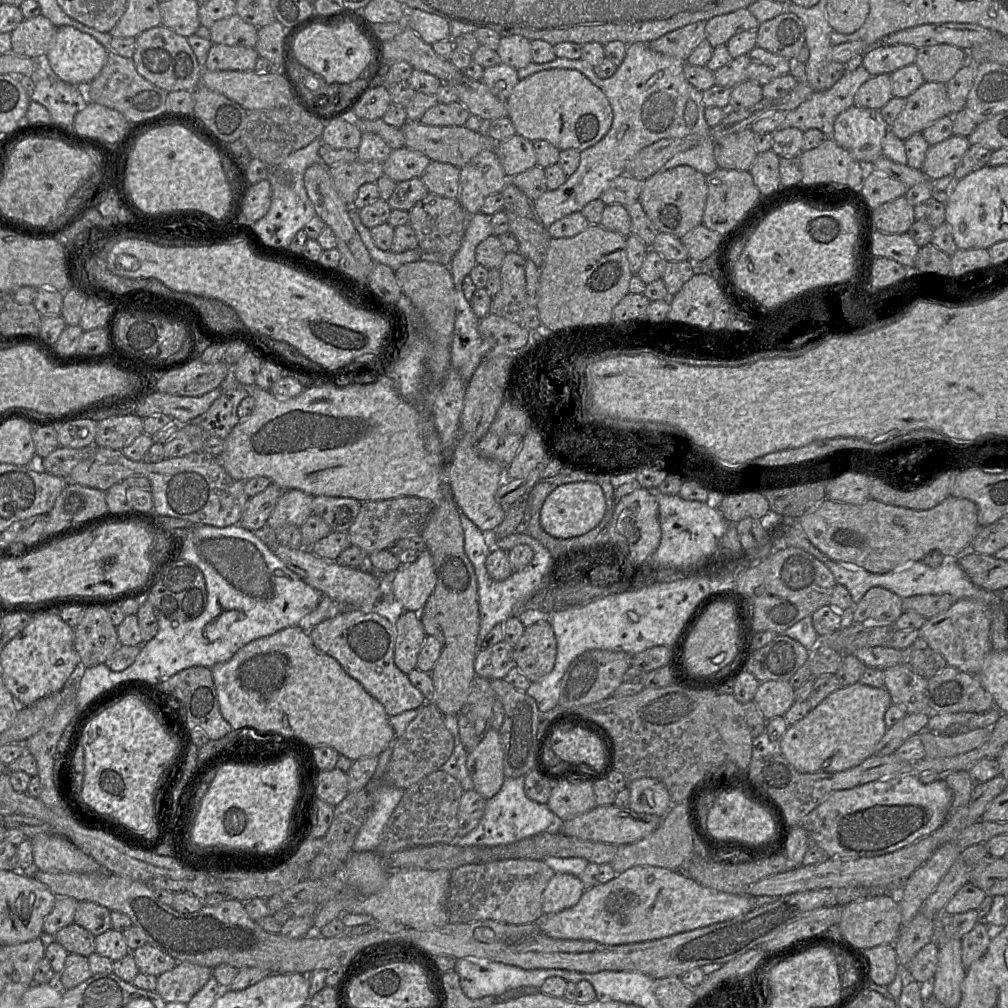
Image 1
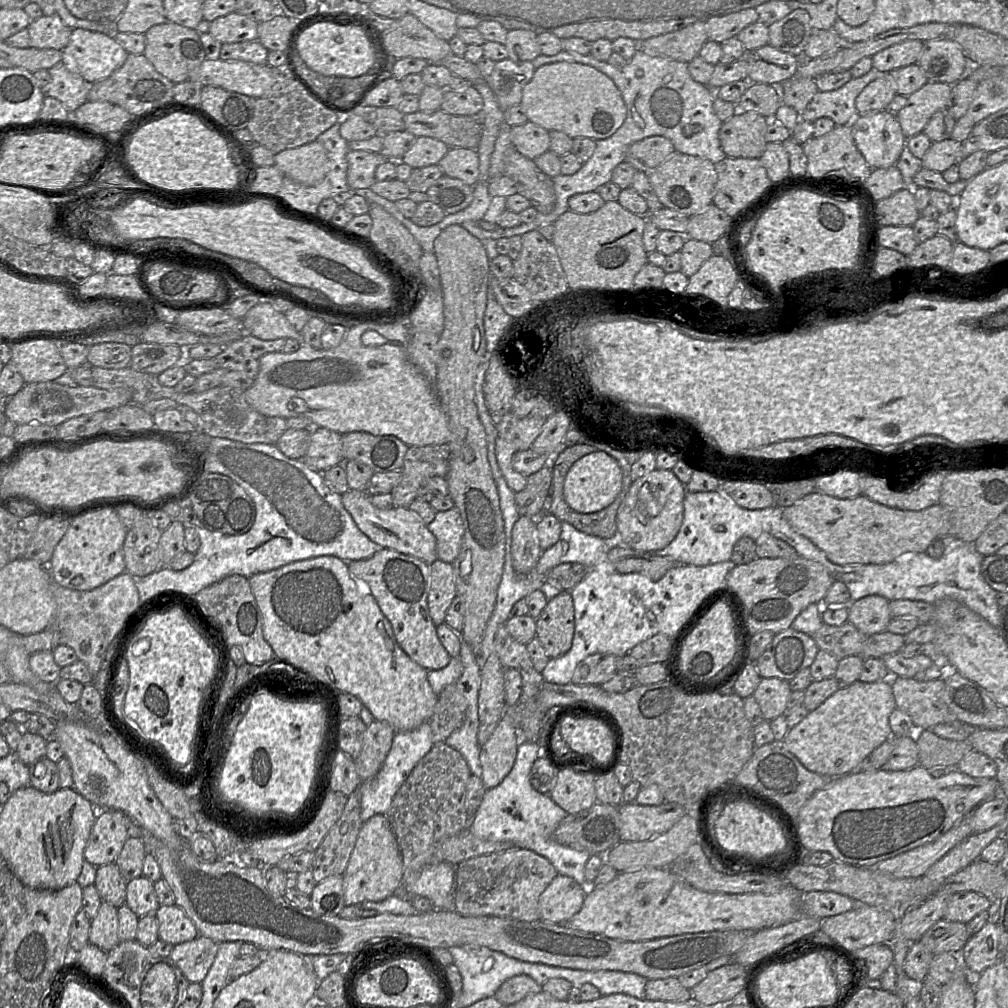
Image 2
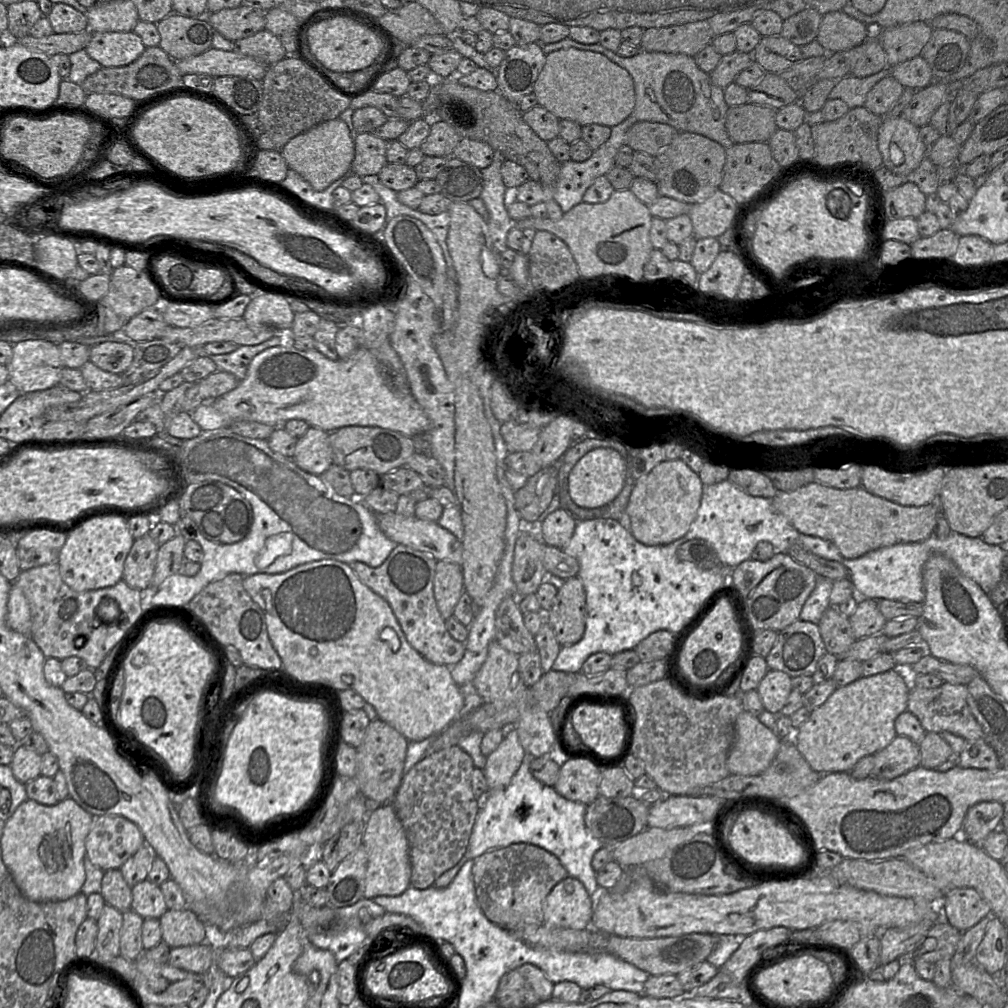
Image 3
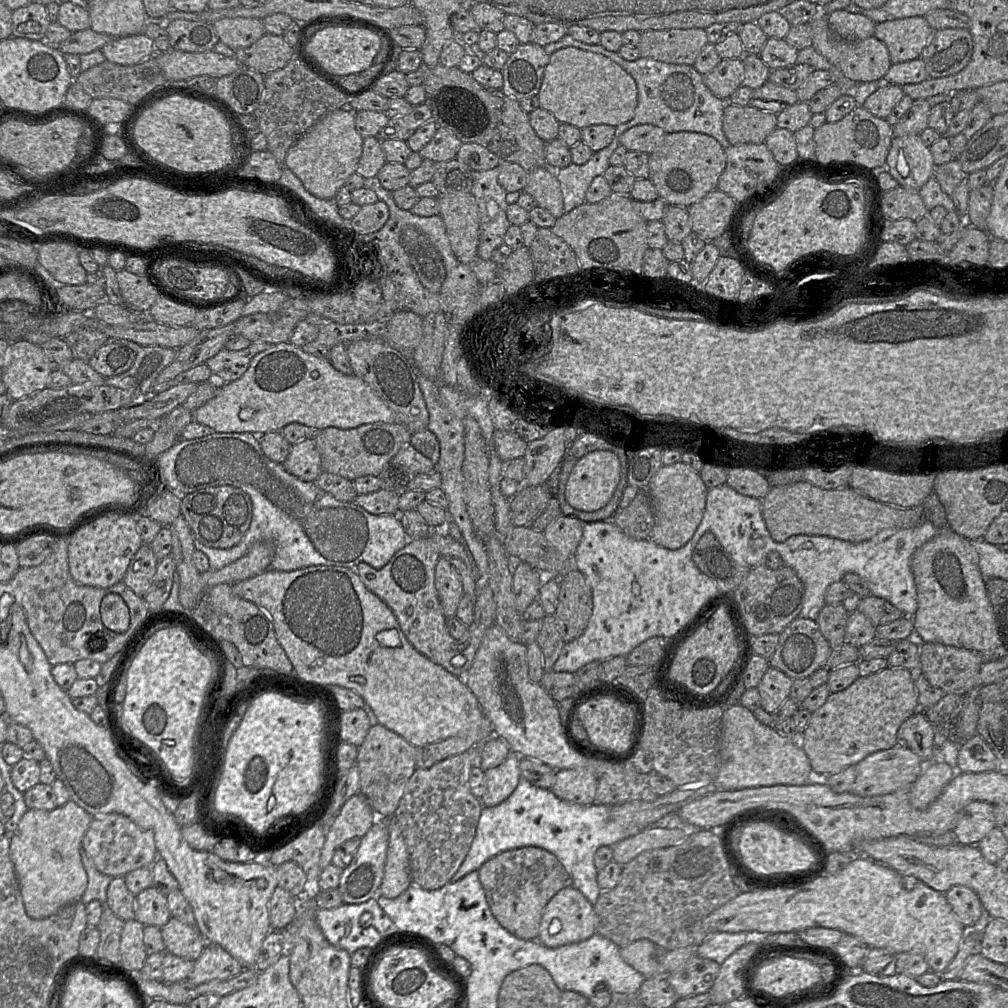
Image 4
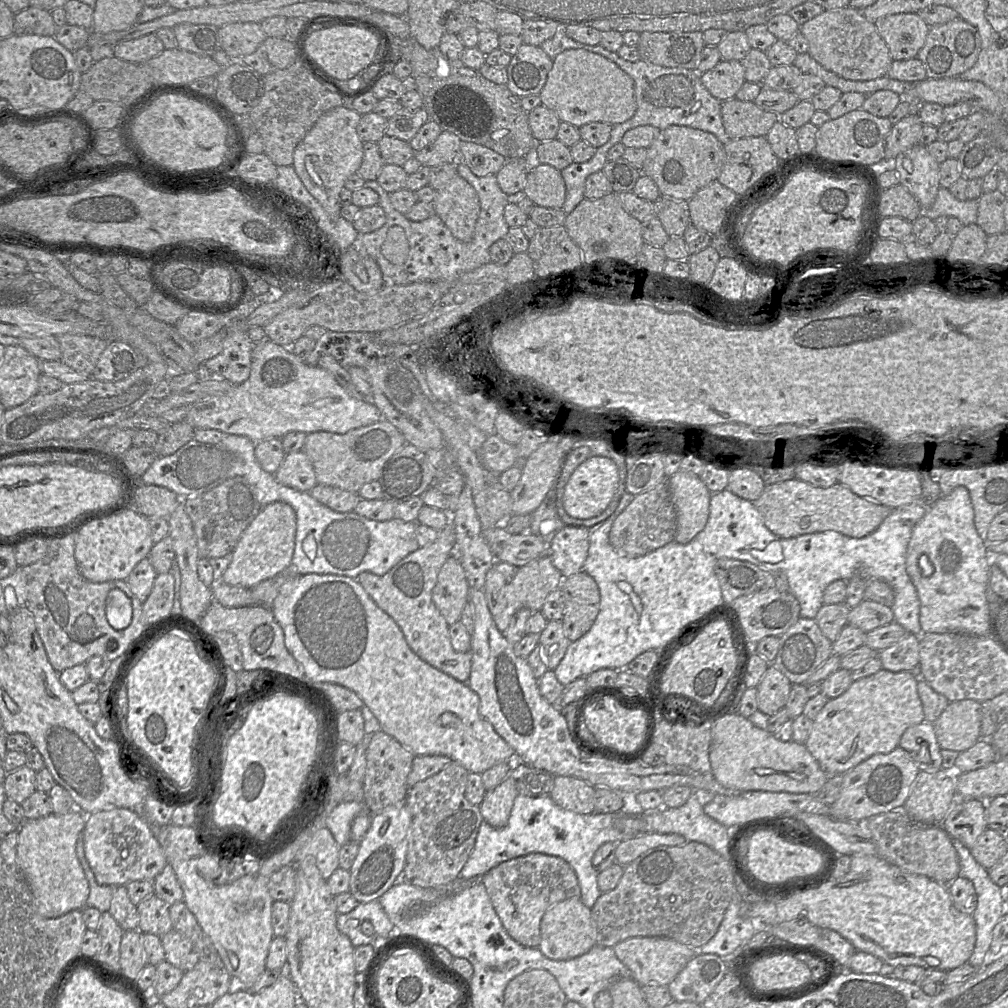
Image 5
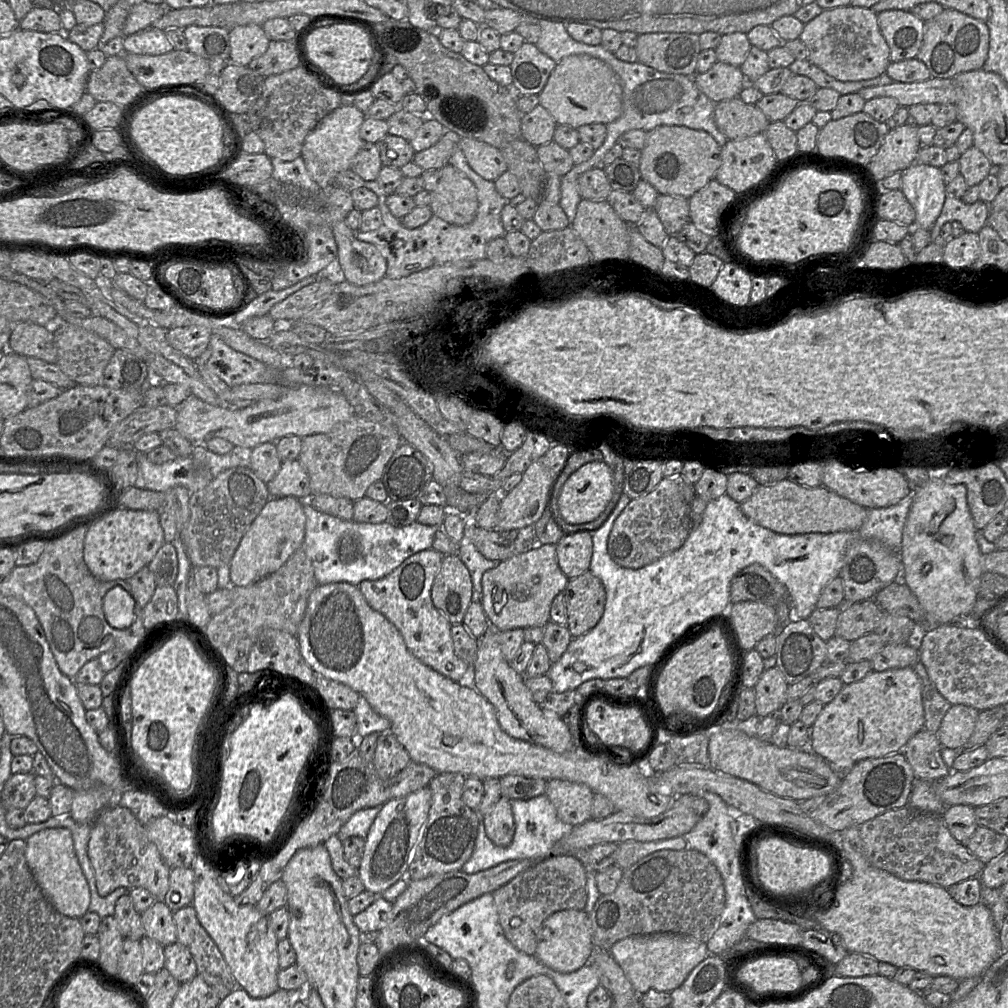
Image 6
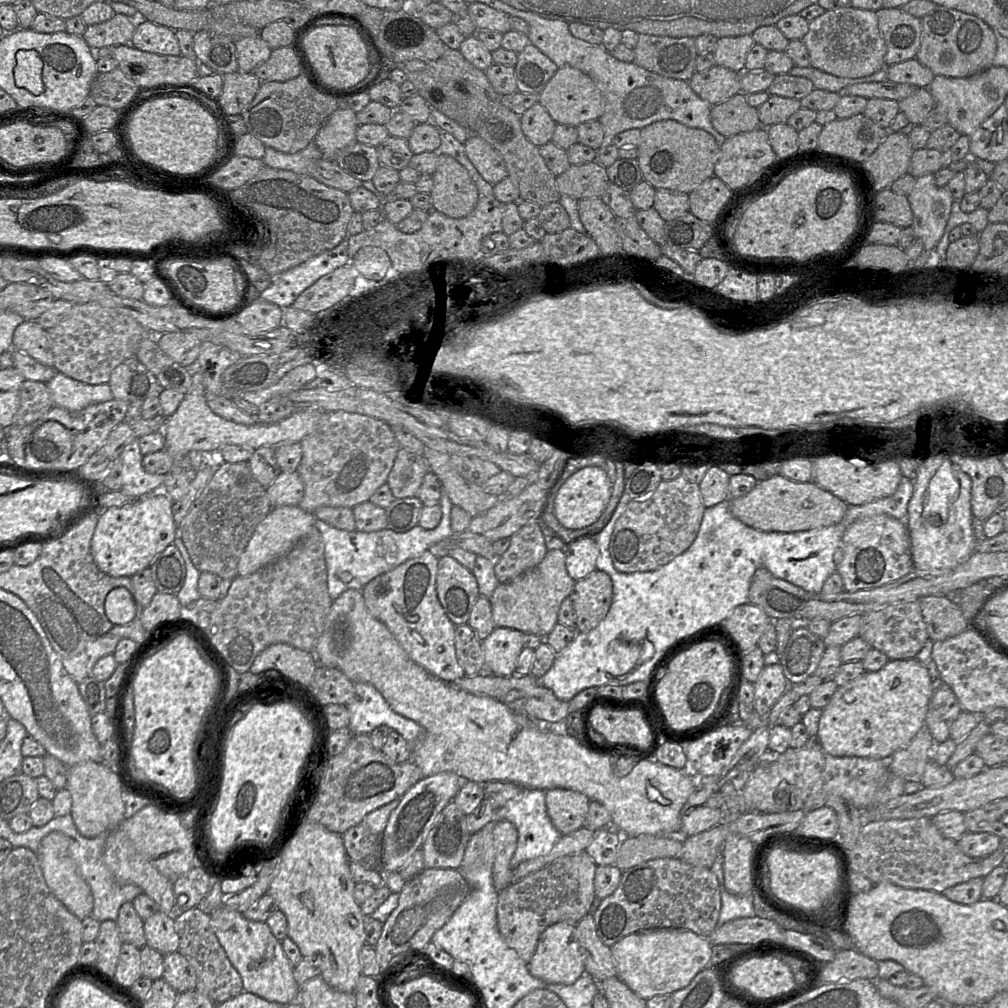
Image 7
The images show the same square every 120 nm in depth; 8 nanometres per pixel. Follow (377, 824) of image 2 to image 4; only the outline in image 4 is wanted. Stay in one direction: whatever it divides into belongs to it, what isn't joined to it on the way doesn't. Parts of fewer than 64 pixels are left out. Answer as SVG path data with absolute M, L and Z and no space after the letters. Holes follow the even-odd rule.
M387 819L387 822L389 840L378 896L393 899L412 884L412 879L410 859L400 827L394 820Z

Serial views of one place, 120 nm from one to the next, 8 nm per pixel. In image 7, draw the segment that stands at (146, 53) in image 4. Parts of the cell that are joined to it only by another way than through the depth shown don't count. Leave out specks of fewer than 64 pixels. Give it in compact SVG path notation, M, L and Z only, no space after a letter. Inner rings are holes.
M138 19L130 42L134 48L159 55L180 55L175 31L145 19Z

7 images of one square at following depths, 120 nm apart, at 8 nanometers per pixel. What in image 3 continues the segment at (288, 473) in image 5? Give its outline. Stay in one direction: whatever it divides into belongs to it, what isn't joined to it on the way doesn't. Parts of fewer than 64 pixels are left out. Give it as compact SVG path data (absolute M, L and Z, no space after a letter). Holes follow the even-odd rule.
M309 427L307 432L298 438L293 460L307 473L317 476L324 474L333 464L329 432Z

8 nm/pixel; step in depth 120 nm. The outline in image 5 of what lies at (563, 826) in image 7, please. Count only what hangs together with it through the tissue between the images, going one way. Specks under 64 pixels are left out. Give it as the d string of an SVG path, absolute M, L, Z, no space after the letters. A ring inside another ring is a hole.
M554 776L551 799L565 810L578 814L594 812L595 787L572 776Z

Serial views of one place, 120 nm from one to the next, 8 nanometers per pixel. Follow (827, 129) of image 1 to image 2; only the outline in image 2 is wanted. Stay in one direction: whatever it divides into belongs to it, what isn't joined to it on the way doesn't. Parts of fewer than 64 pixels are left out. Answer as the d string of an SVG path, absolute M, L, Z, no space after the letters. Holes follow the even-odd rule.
M871 69L858 78L852 78L837 90L817 92L805 110L799 114L799 120L814 122L827 117L832 119L836 126L850 125L858 115L855 106L857 96L870 82L888 73Z

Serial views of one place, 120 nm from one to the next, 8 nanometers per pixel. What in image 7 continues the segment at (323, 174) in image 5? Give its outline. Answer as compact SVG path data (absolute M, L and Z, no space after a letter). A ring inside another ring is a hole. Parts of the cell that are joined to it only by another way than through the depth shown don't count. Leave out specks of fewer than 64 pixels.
M339 107L327 119L314 139L324 158L333 158L338 151L356 141L356 114L348 107Z

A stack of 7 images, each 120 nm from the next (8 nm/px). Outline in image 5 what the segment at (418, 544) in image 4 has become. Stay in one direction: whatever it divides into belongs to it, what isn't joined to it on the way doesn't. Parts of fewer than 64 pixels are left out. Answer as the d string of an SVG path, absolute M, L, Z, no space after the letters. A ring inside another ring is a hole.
M452 524L439 530L437 539L431 544L419 547L410 553L382 576L362 572L357 581L379 608L385 611L402 630L404 637L423 661L453 677L467 683L471 671L471 653L457 652L451 643L449 624L432 600L432 590L437 582L438 573L455 550L456 536ZM549 555L532 560L523 566L515 566L502 561L495 561L488 570L483 588L488 608L493 620L500 630L505 631L512 615L526 607L531 611L540 611L547 595L559 588L563 576L553 565Z

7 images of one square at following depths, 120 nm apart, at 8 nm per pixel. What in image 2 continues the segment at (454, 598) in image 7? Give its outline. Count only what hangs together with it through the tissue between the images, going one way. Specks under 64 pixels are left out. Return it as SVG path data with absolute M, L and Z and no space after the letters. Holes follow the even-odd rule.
M441 560L430 564L428 613L435 626L445 623L446 612L456 596L452 565Z

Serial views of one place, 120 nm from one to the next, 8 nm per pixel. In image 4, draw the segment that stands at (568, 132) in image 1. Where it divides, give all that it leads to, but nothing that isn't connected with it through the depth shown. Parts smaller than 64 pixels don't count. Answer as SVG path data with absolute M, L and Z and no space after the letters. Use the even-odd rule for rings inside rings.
M565 47L549 56L537 97L539 107L553 114L560 123L579 129L596 124L615 127L633 118L637 106L637 85L623 68L608 57Z

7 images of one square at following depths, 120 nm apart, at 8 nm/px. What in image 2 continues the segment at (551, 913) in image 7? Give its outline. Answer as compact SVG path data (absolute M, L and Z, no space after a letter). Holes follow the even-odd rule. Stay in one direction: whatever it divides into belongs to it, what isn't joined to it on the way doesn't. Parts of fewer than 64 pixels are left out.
M519 847L465 860L456 865L453 910L462 916L540 920L539 897L557 875L548 859Z

